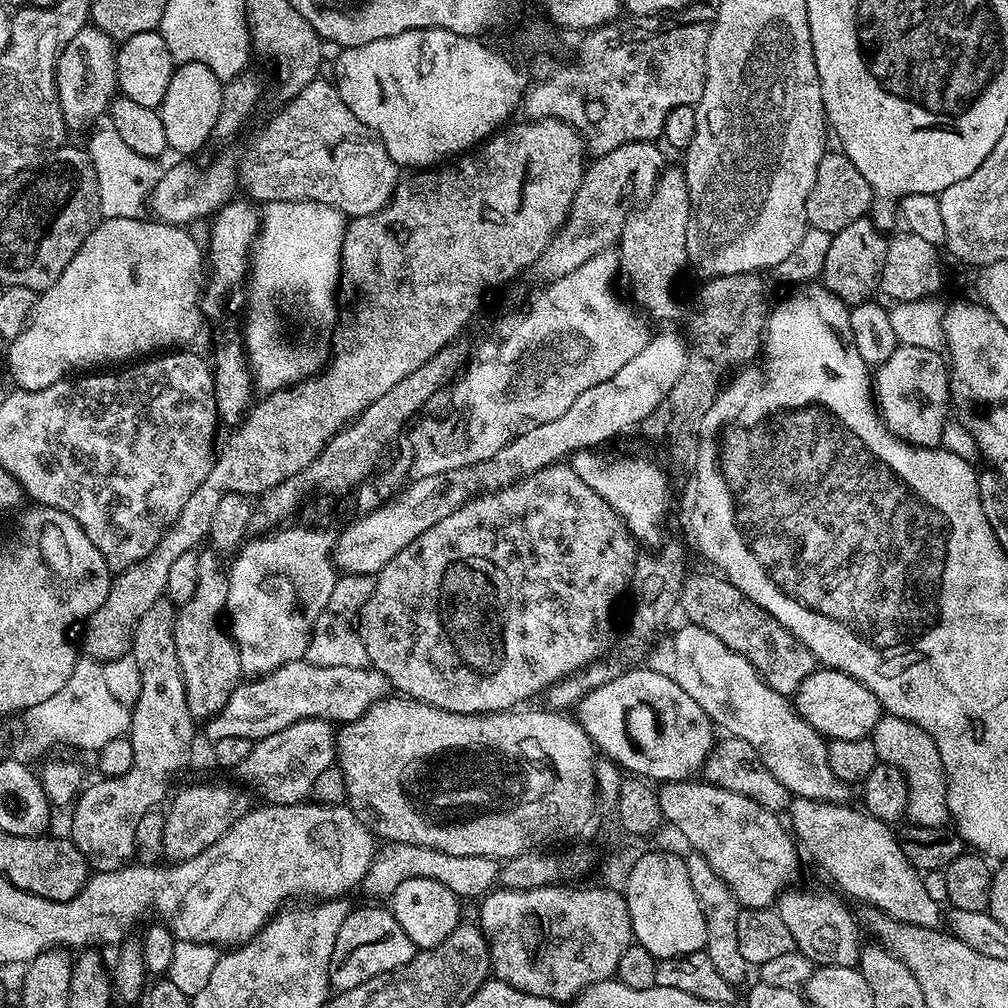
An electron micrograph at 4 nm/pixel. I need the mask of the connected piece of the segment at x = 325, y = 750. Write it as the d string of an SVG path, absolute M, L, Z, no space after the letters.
M299 720L278 734L270 734L252 745L250 758L246 758L242 772L256 784L264 787L264 800L270 804L298 804L312 795L314 782L322 770L337 763L336 738L338 732L326 720Z

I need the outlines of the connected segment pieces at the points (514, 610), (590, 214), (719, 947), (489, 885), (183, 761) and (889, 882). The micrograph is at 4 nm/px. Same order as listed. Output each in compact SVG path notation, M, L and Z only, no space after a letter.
M567 463L551 464L515 484L497 488L494 492L473 495L462 506L434 522L430 530L418 534L410 546L394 554L394 558L390 558L390 562L386 562L384 569L375 577L374 594L370 594L366 606L361 610L358 625L369 665L387 677L395 689L397 687L402 691L399 693L413 700L421 700L431 708L474 716L503 712L523 705L520 703L530 699L535 692L536 695L543 693L555 680L585 668L603 653L600 651L612 636L612 607L623 592L625 595L629 591L632 565L637 555L637 545L620 515L597 492L590 490L575 468Z
M647 140L618 146L618 150L596 156L593 164L591 161L587 165L567 220L548 248L536 259L534 273L538 279L551 282L562 278L578 270L578 266L594 258L594 254L609 251L619 241L629 216L652 197L660 181L660 174L666 167L665 149L660 149L660 146Z
M689 851L686 856L686 874L690 877L690 887L694 890L694 895L698 897L698 906L702 906L702 918L706 918L706 942L702 951L714 962L718 969L718 974L726 978L734 986L740 986L744 980L744 975L750 972L750 966L746 958L742 958L742 953L738 947L738 914L741 905L736 901L736 895L730 890L730 886L706 862L702 854Z
M395 842L387 843L386 846L377 851L370 870L364 877L363 891L368 891L372 896L392 897L394 890L399 884L406 882L406 878L434 878L450 886L450 890L454 890L458 897L483 898L497 887L500 879L502 864L494 856L451 856L442 850Z
M167 599L159 600L142 622L138 622L130 649L130 655L141 667L141 693L130 708L134 766L124 776L100 782L104 784L89 783L71 809L70 838L96 872L113 872L135 857L134 834L142 814L159 809L165 803L169 795L168 779L178 775L192 760L192 739L196 732L198 736L198 728L192 725L194 717L186 702L178 646L174 644L175 627L176 612Z
M793 799L790 805L791 831L802 848L804 843L805 850L832 875L837 884L835 887L845 897L853 896L876 908L872 910L877 913L903 924L940 928L942 905L926 894L923 875L908 861L906 854L902 854L897 833L892 833L893 829L889 825L874 818L869 812L852 807L821 800Z

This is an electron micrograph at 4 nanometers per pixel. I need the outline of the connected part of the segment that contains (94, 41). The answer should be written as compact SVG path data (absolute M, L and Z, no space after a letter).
M85 26L66 42L56 63L56 93L62 110L65 129L80 132L88 128L100 115L109 111L117 95L116 50L117 41L111 40L102 29Z

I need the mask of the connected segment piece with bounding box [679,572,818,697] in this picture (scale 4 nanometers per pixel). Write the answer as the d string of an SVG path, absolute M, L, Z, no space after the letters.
M702 572L698 576L689 575L680 591L679 607L689 621L714 634L714 638L722 638L726 646L738 654L742 654L758 670L758 674L774 690L783 696L791 697L800 691L802 682L815 672L818 667L816 656L800 641L790 634L782 622L778 622L766 610L759 608L742 590L738 590L723 575L711 576Z

